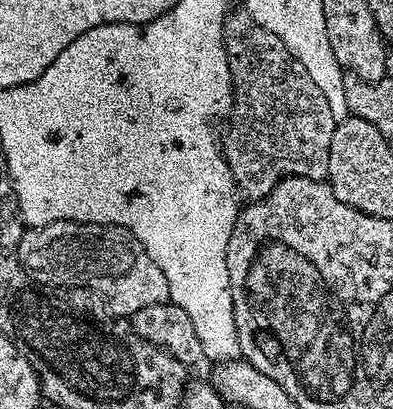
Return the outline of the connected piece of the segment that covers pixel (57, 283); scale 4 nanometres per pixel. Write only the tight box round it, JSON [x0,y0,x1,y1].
[19,221,171,319]

